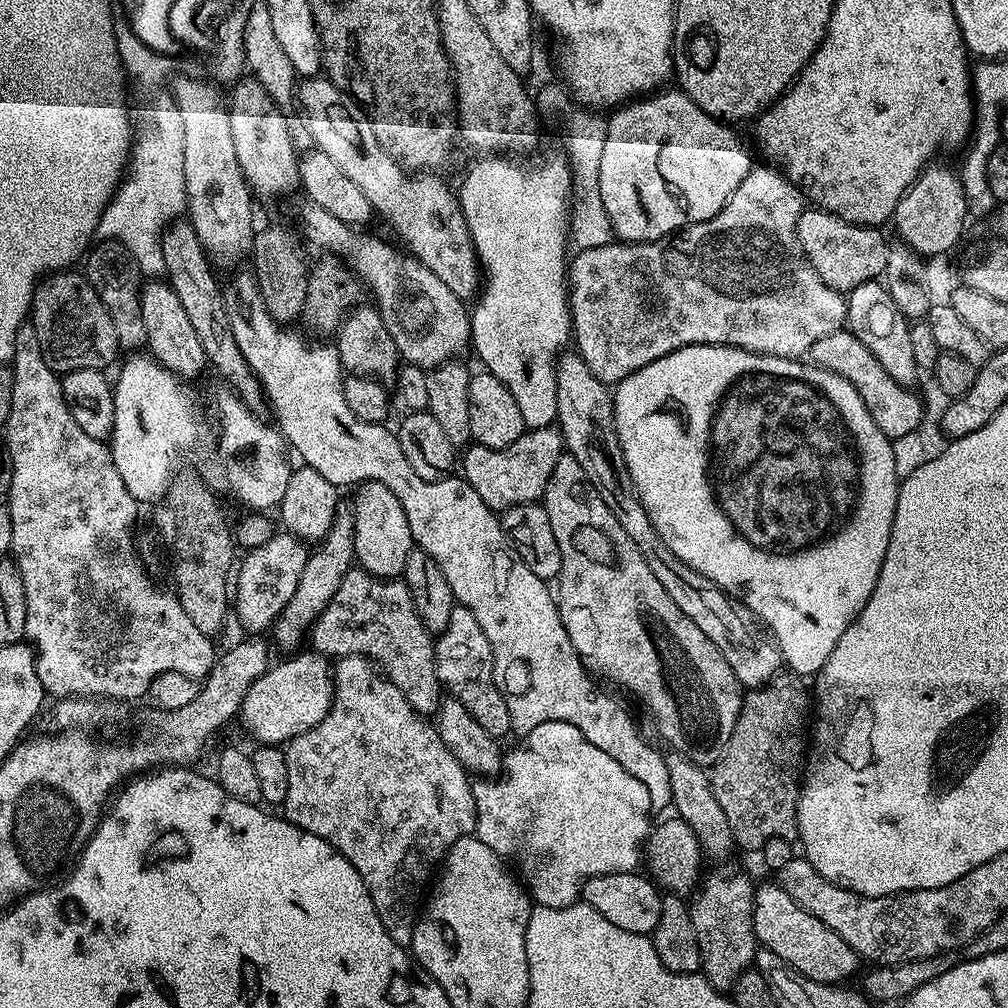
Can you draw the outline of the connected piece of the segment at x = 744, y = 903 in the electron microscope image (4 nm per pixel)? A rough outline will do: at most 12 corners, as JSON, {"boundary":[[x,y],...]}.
{"boundary":[[720,862],[690,900],[702,975],[730,990],[756,959],[754,883]]}

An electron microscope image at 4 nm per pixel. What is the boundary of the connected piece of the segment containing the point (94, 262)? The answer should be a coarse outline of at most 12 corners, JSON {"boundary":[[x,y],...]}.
{"boundary":[[100,240],[82,273],[113,319],[121,349],[148,343],[138,262]]}

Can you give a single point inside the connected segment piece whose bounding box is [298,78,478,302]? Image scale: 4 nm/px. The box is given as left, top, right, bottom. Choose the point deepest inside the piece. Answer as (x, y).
(421, 209)

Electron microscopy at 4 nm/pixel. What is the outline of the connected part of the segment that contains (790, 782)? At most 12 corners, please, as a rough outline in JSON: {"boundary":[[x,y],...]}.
{"boundary":[[810,692],[745,695],[710,768],[737,849],[795,841]]}

